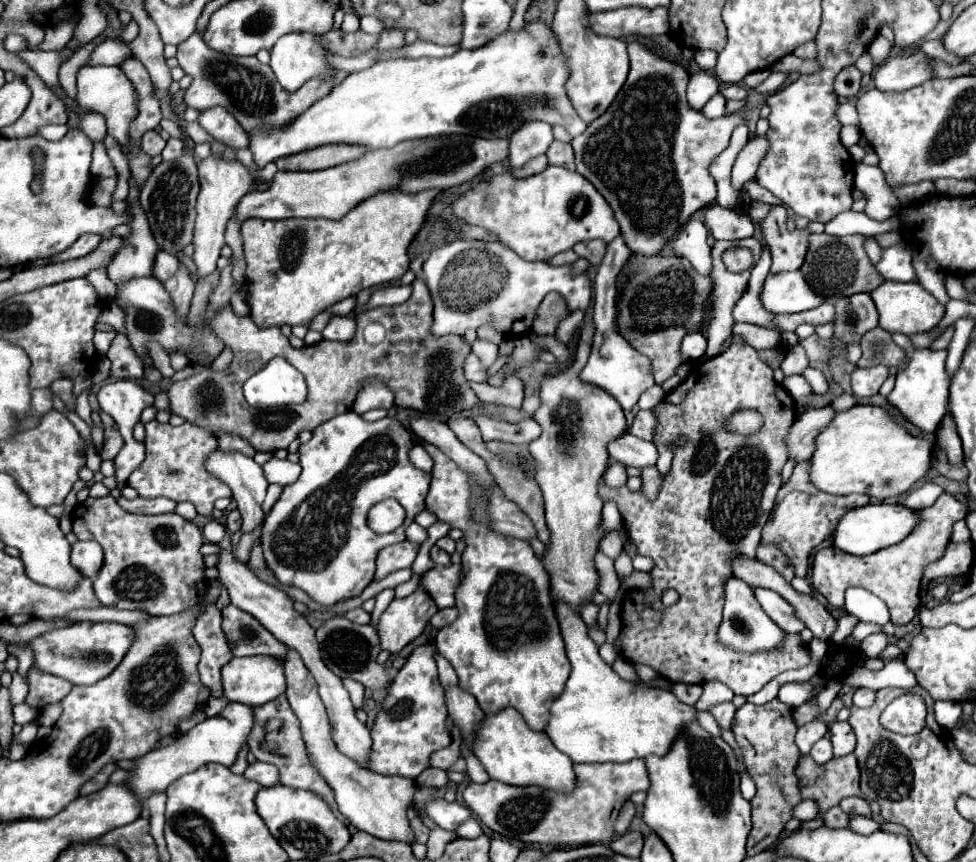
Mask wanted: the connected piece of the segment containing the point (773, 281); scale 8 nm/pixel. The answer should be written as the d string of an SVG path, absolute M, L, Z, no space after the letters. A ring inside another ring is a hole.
M797 270L769 274L759 298L763 308L771 314L805 312L823 304L823 300L809 288L809 284L805 284L805 278Z

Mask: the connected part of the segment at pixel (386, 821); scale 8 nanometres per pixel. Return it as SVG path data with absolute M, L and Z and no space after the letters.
M289 648L287 656L285 656L285 678L287 678L285 696L291 704L291 710L295 712L295 716L301 722L301 732L303 732L303 740L307 744L309 760L313 762L313 766L317 770L321 770L321 776L333 788L339 812L343 816L347 816L347 820L355 828L359 828L375 838L413 844L415 834L409 826L407 804L413 796L415 782L409 778L401 778L401 776L383 776L383 774L377 774L371 770L363 770L357 764L353 764L353 760L349 760L347 756L343 756L337 750L337 746L333 744L333 740L329 736L329 720L327 720L323 700L319 698L319 692L317 692L317 682L313 680L311 672L307 670L301 656L293 648Z

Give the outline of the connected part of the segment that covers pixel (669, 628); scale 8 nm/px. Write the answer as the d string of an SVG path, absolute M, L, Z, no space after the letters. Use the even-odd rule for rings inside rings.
M731 344L727 352L715 356L715 358L709 358L707 362L701 362L689 376L687 380L683 380L671 394L665 396L665 400L661 404L657 404L653 408L657 412L657 418L659 418L659 424L657 424L657 430L655 430L655 440L663 440L667 444L673 442L673 438L677 436L689 436L689 442L683 446L683 448L675 448L675 456L673 456L673 464L671 464L671 470L667 474L663 474L663 484L661 484L661 490L657 492L657 496L651 500L643 494L643 490L629 490L629 488L609 488L605 484L599 486L599 496L603 502L615 502L619 512L621 512L621 518L623 518L623 524L625 524L625 530L629 534L629 538L635 542L637 546L637 554L641 556L649 556L653 558L655 562L655 568L649 572L651 574L651 586L649 588L635 588L635 590L629 590L623 598L623 606L621 606L621 632L619 632L619 644L621 644L621 654L625 660L629 662L635 662L635 664L645 664L645 666L651 666L653 670L657 670L663 678L669 678L669 682L683 682L683 684L705 684L705 682L711 682L711 680L719 680L723 682L725 686L729 686L733 690L733 694L741 694L741 696L751 696L755 692L759 692L767 682L771 682L775 676L779 676L781 672L785 670L793 670L793 668L803 668L809 664L809 648L801 642L799 634L787 634L789 640L785 640L785 648L781 652L763 652L763 654L735 654L733 650L725 648L725 646L719 646L717 644L717 624L721 624L721 610L723 610L723 600L725 600L725 582L729 578L733 578L733 568L731 568L731 560L735 556L747 556L747 558L755 558L755 550L759 546L759 540L761 540L761 530L775 506L775 496L777 496L777 490L781 488L781 468L785 466L787 462L787 456L785 456L785 432L789 430L789 424L793 424L795 420L795 400L773 380L773 370L759 358L757 350L749 344ZM739 408L753 408L753 410L759 410L761 416L765 418L761 430L753 436L737 436L737 434L727 434L721 430L721 424L725 418L729 418L735 410ZM665 588L675 588L679 592L679 602L673 606L673 608L665 608L659 600L661 592Z

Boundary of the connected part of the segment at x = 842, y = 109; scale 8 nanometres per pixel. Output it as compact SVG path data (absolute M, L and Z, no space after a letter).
M839 104L837 108L837 120L843 122L843 124L853 124L853 126L859 126L859 120L857 120L857 110L853 104Z

